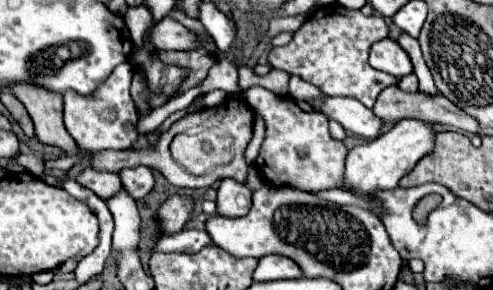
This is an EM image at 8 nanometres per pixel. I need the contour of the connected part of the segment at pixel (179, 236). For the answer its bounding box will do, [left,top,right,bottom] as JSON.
[154,229,214,253]

